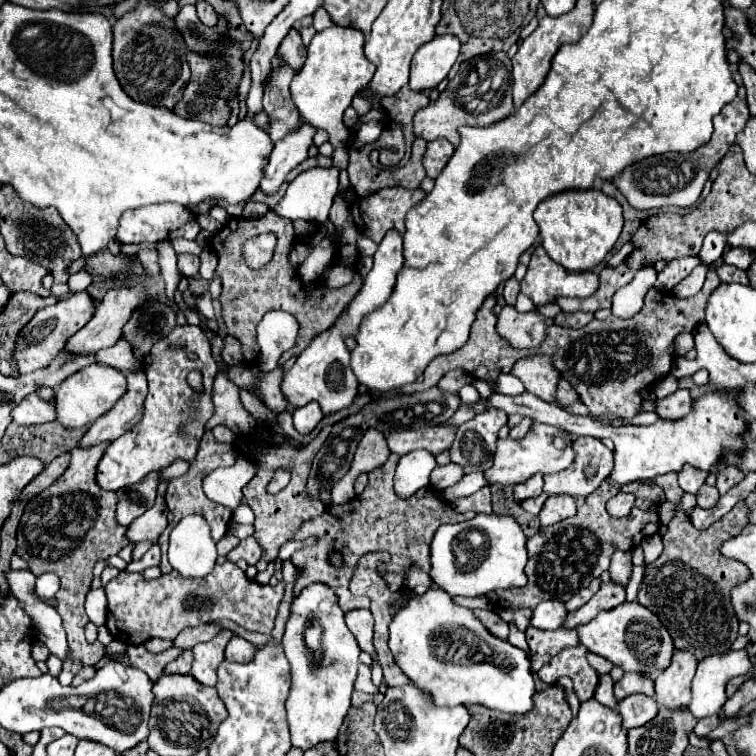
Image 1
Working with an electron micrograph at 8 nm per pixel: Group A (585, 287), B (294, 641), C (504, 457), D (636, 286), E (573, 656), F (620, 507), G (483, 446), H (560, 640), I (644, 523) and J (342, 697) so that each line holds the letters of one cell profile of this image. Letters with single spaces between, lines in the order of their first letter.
A
B J
C
D
E
F
G
H
I

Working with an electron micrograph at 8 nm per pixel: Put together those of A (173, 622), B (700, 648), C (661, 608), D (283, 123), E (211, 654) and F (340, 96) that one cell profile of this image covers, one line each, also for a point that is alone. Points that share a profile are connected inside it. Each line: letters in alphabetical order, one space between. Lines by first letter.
A
B C
D
E
F

